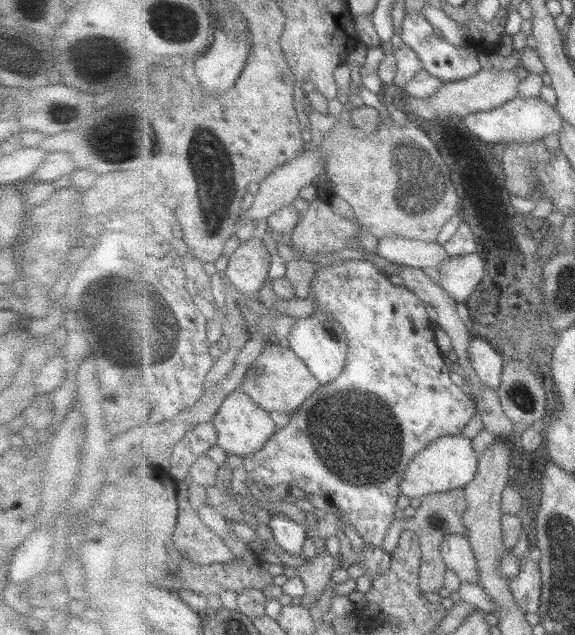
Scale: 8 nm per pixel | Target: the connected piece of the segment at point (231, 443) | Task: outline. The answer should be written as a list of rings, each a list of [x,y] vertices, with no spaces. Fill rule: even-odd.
[[[240,389],[229,394],[223,401],[212,423],[218,430],[217,445],[226,450],[229,455],[234,454],[242,458],[261,450],[277,432],[277,424],[271,419],[270,412],[253,402],[252,398]]]

